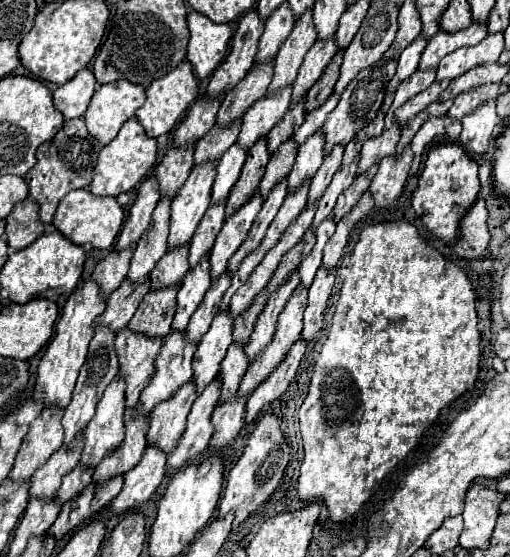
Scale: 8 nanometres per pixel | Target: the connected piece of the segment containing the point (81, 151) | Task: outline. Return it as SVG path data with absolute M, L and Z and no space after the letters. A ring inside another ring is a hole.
M83 118L67 120L65 126L49 142L39 146L37 164L33 166L33 170L29 170L25 174L25 182L29 186L29 196L35 202L39 202L39 206L41 206L39 208L41 222L45 222L45 224L53 222L57 204L69 190L89 188L101 148L103 148L103 144L87 132Z

